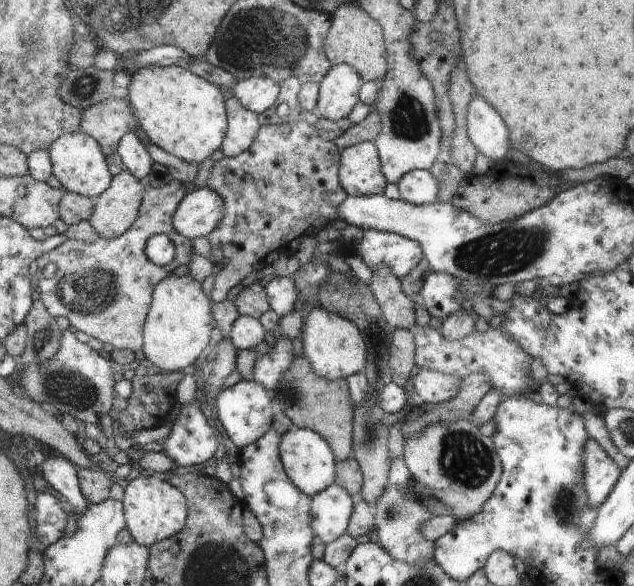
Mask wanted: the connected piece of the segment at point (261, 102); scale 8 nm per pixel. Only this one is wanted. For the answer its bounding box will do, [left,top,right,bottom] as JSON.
[232,77,280,114]

